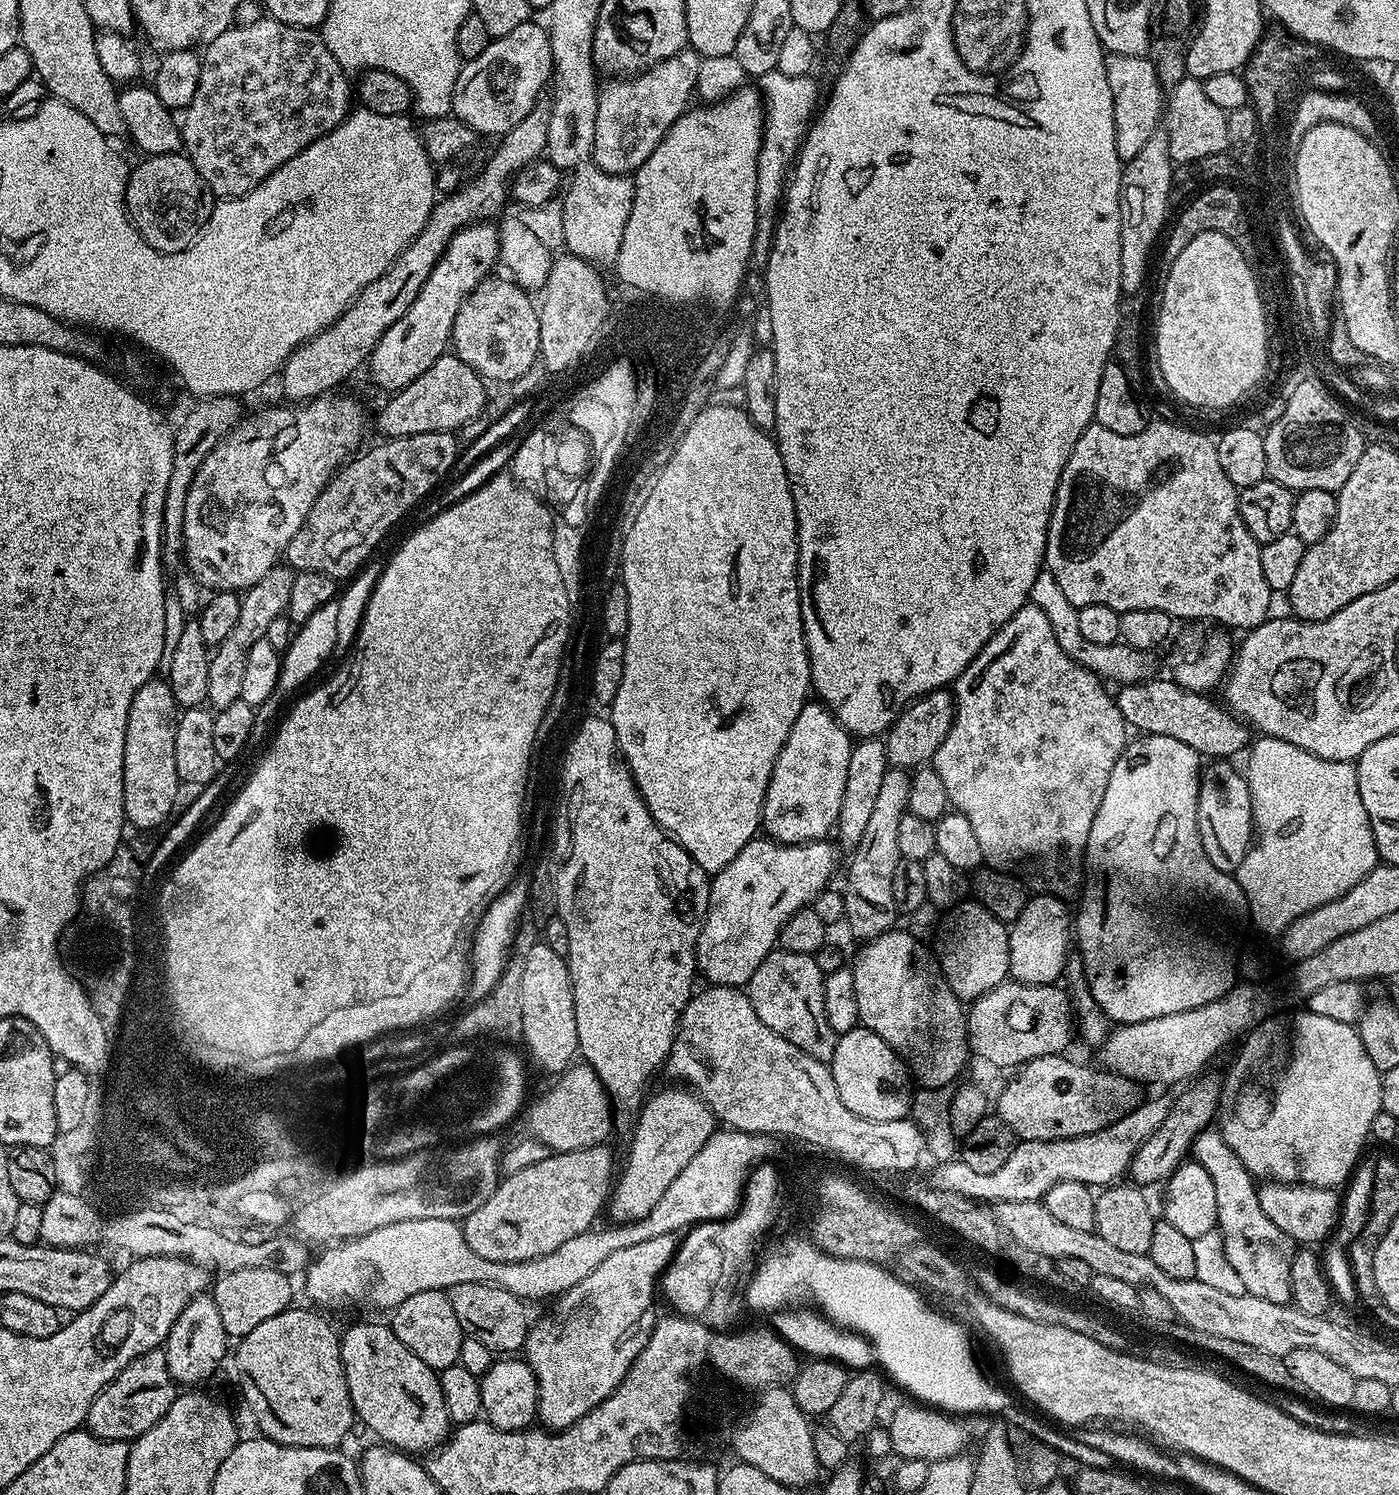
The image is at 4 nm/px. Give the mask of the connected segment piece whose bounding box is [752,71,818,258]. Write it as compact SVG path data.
M775 71L759 77L758 91L764 102L764 140L760 143L758 158L758 190L756 191L756 238L752 254L756 258L767 257L772 250L772 238L776 235L778 209L786 192L790 169L797 159L800 145L817 111L816 84L811 75L791 76Z

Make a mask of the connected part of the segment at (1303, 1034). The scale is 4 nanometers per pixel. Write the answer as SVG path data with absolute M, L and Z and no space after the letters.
M1307 1010L1295 1012L1288 1014L1293 1014L1293 1016L1288 1016L1285 1020L1276 1020L1277 1018L1265 1020L1257 1028L1253 1028L1243 1043L1239 1045L1239 1047L1241 1046L1240 1053L1237 1054L1236 1061L1233 1062L1232 1069L1228 1072L1228 1077L1225 1075L1222 1080L1218 1105L1218 1131L1224 1135L1226 1146L1230 1146L1230 1150L1238 1156L1242 1166L1246 1166L1246 1170L1252 1173L1257 1181L1339 1189L1352 1176L1361 1159L1360 1151L1363 1150L1364 1143L1369 1143L1374 1118L1381 1112L1380 1077L1382 1073L1375 1068L1369 1055L1366 1054L1366 1046L1363 1045L1362 1038L1353 1025L1346 1022L1334 1022L1334 1018L1322 1018L1322 1014L1314 1014Z

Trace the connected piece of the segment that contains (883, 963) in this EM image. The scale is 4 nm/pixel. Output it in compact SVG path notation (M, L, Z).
M889 930L881 936L861 943L850 967L854 978L854 994L858 998L859 1023L882 1038L910 1065L911 1071L925 1088L947 1088L964 1068L964 1059L970 1056L966 1008L950 990L940 972L933 953L917 942L907 931Z

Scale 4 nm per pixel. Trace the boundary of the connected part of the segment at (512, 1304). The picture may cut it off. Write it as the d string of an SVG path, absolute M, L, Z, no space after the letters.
M456 1284L447 1289L447 1293L450 1298L450 1306L454 1306L454 1315L458 1317L465 1336L478 1338L478 1342L490 1346L490 1350L494 1354L516 1354L523 1349L524 1339L528 1337L530 1327L530 1319L528 1320L527 1314L524 1313L525 1301L493 1284Z

